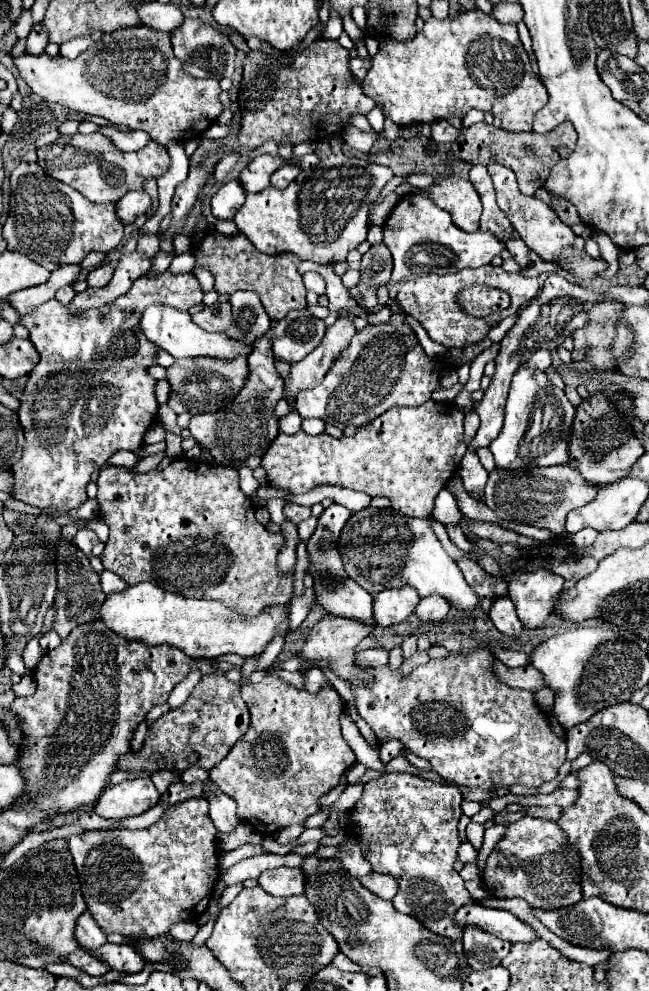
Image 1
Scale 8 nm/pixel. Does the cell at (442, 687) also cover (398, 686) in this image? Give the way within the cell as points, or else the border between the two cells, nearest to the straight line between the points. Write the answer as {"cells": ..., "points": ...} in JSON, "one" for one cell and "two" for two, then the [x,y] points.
{"cells":"one","points":[[423,685]]}

